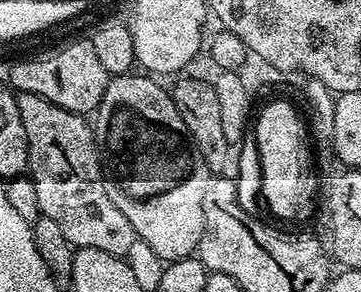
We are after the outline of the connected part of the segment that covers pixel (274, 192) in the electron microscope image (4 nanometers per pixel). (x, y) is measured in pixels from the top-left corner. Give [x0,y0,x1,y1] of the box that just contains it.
[253,101,313,221]

